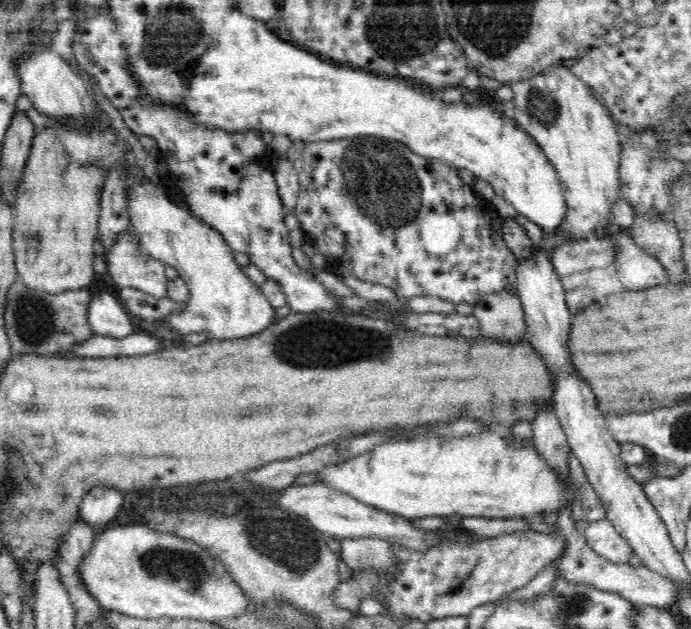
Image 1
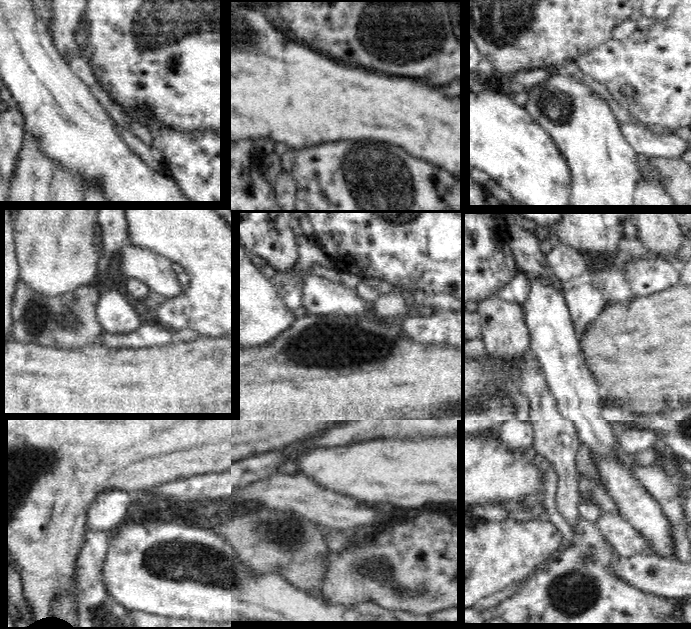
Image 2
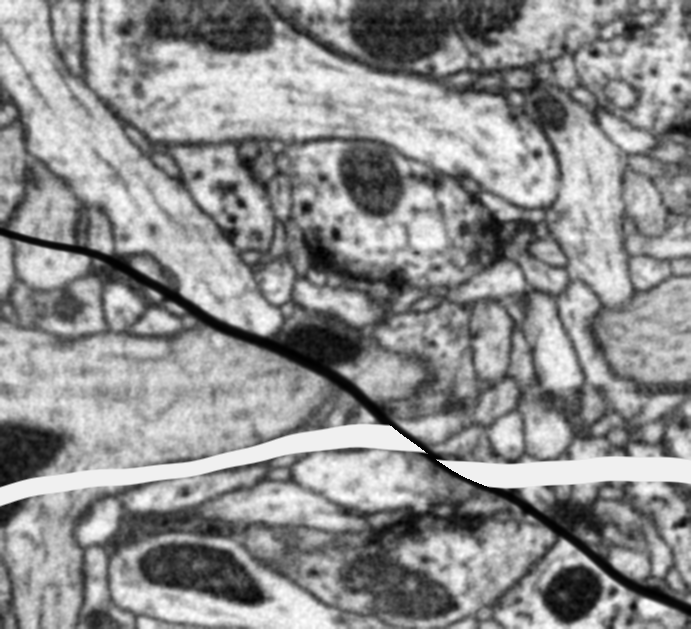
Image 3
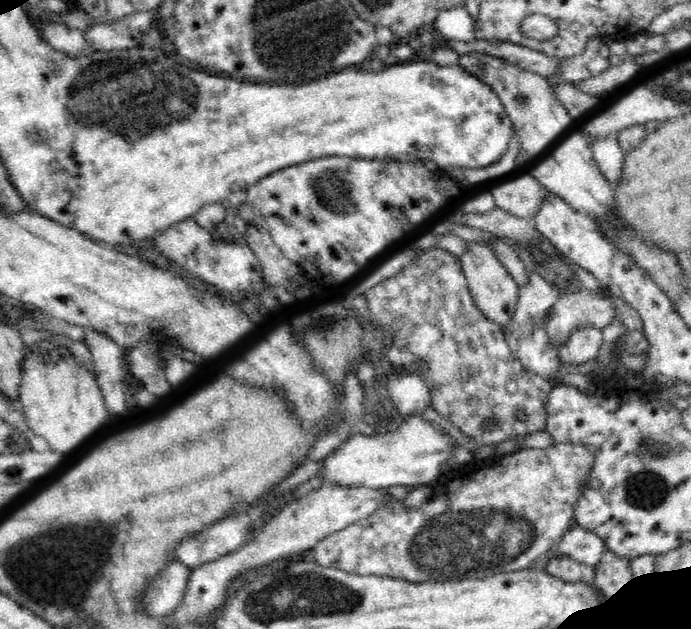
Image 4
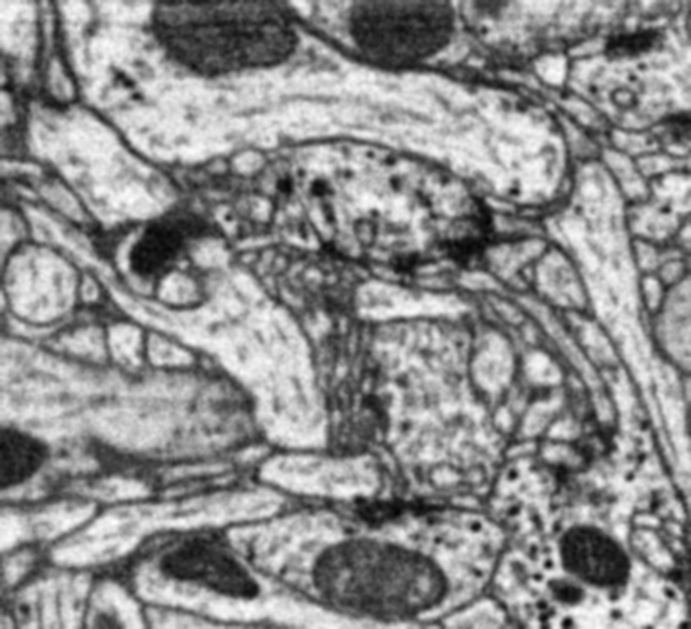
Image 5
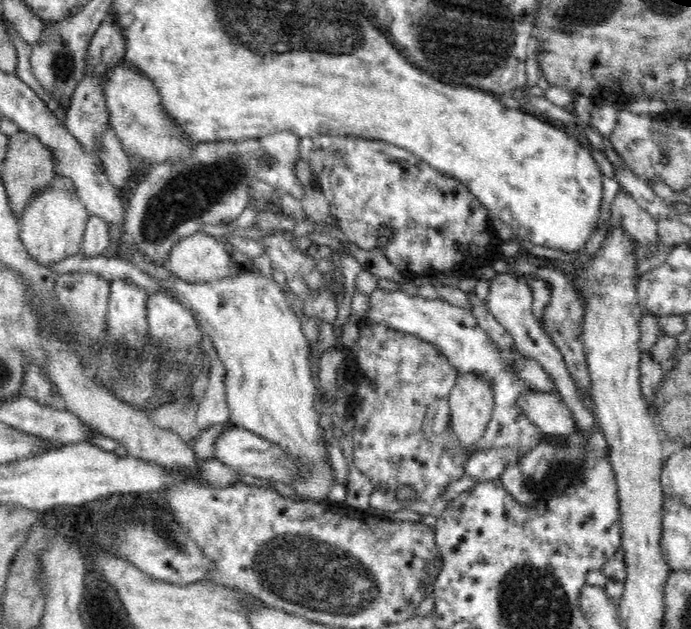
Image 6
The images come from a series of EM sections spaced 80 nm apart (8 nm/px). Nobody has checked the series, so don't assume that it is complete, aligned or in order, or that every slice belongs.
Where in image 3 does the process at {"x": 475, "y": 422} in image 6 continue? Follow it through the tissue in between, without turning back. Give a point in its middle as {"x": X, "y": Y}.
{"x": 491, "y": 328}

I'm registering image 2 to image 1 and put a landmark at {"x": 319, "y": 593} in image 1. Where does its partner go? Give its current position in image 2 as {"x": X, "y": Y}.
{"x": 314, "y": 585}

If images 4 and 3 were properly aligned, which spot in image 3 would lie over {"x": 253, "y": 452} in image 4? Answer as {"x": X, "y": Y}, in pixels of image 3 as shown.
{"x": 219, "y": 414}

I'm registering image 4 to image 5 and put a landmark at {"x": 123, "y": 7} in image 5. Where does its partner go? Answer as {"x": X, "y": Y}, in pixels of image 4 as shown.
{"x": 32, "y": 112}

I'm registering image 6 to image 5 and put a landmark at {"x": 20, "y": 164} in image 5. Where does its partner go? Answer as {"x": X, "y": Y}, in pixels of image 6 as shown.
{"x": 62, "y": 95}

